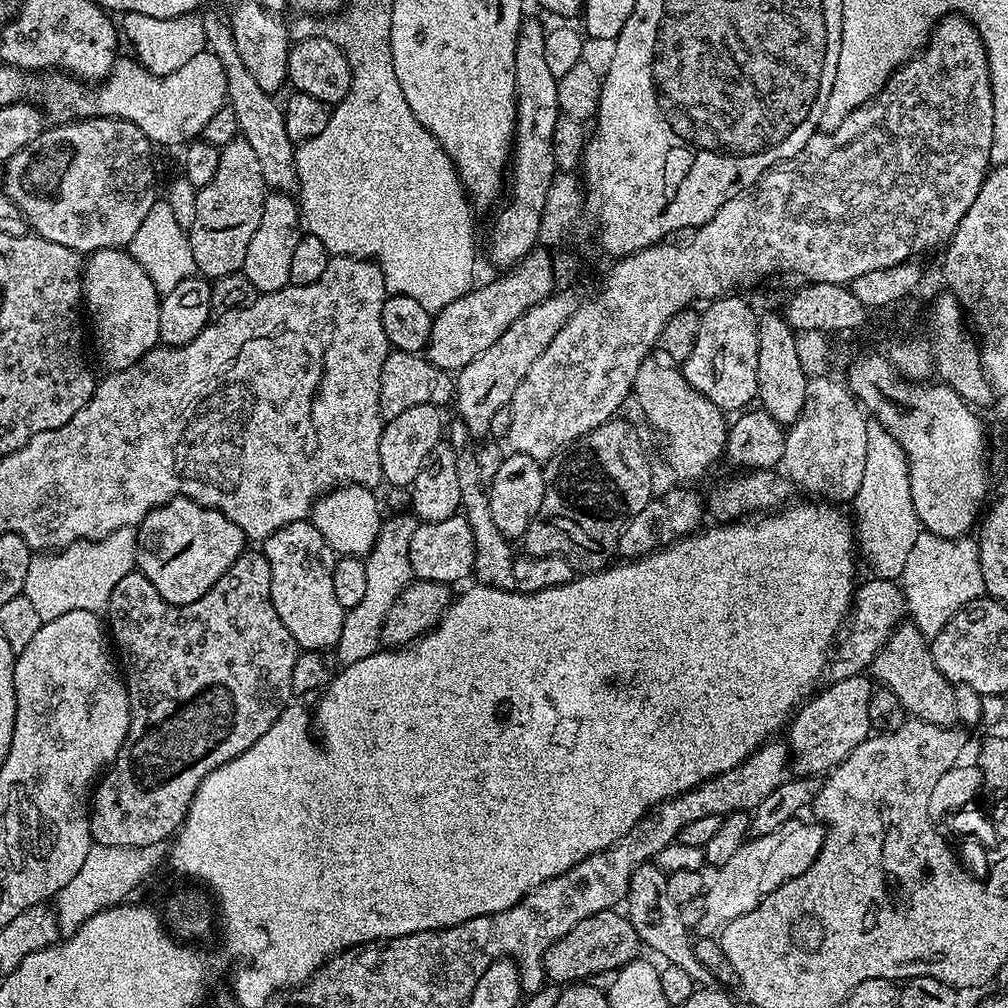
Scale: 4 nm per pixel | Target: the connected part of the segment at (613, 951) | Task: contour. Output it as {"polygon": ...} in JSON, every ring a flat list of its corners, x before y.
{"polygon":[[609,910,599,912,593,916,582,918,562,938,558,938,546,950,544,955,544,974,549,981,552,980,556,986,567,986,581,982,591,981,592,976,600,976,603,972,615,973,617,970,626,967,631,960,637,959,638,950,642,945,634,926,628,920,627,915,619,911]]}

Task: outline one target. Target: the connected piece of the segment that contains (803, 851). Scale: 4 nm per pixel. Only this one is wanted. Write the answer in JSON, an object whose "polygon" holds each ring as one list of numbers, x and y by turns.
{"polygon":[[797,818,785,824,776,824,773,832,768,832,765,836,753,835,744,841,738,854,726,862,713,876,712,885,703,893,704,918,715,930,723,930,727,924,734,922,742,914,757,908,761,902,768,897,778,886,782,886,788,880,793,880,802,875,805,870,815,862,818,854,824,845,825,829,819,823,803,824,803,819]]}

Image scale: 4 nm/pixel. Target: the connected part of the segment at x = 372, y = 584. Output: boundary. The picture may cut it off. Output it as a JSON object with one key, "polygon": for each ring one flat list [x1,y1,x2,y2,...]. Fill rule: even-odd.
{"polygon":[[398,512,389,516,389,519,387,517,381,523,375,544,366,556,365,597,357,606,347,609,344,613,341,637,338,638,334,649,339,667,353,665,379,651,382,644,381,626,384,625,385,616,397,600,398,594,408,587,414,578,409,560,409,546,418,522,408,512]]}

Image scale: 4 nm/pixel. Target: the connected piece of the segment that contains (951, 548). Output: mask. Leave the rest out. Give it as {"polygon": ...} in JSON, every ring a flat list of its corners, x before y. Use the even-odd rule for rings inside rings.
{"polygon":[[921,531,907,555,898,583,904,589,906,612,911,623,925,638,937,636,942,626,958,614,958,610,985,595,980,545,971,535,962,536,959,540,947,540,935,536,933,532]]}

